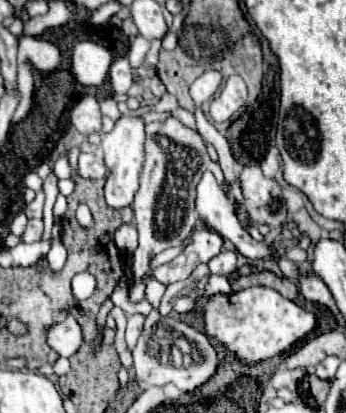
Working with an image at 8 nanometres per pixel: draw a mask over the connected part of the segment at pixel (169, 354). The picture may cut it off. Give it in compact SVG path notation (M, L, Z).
M156 308L154 312L148 314L146 328L140 340L136 342L132 356L134 356L136 376L140 378L140 382L146 382L150 386L164 386L172 382L182 392L192 392L194 388L204 384L210 376L214 376L216 366L218 366L216 350L202 332L194 330L192 326L184 322L176 322L170 316L166 318L160 316Z

